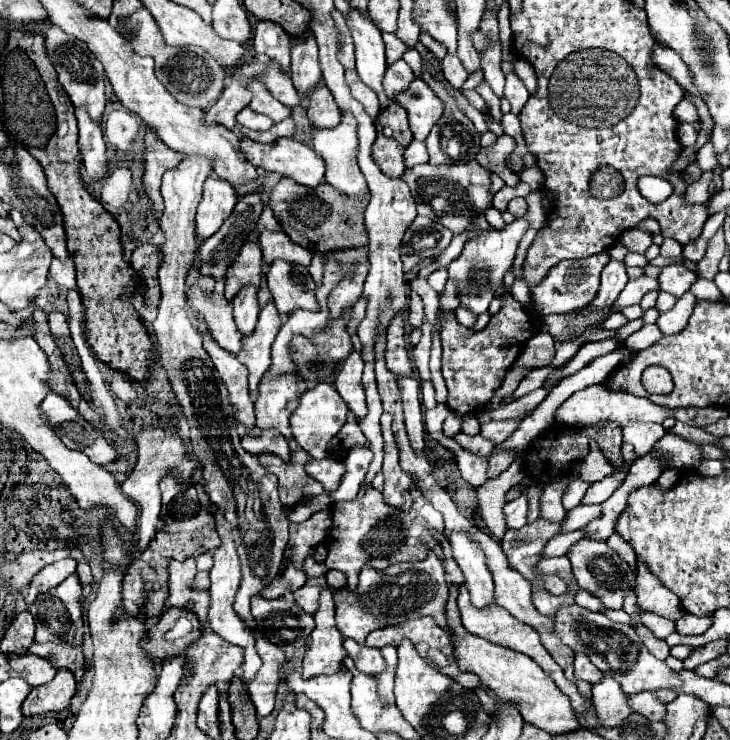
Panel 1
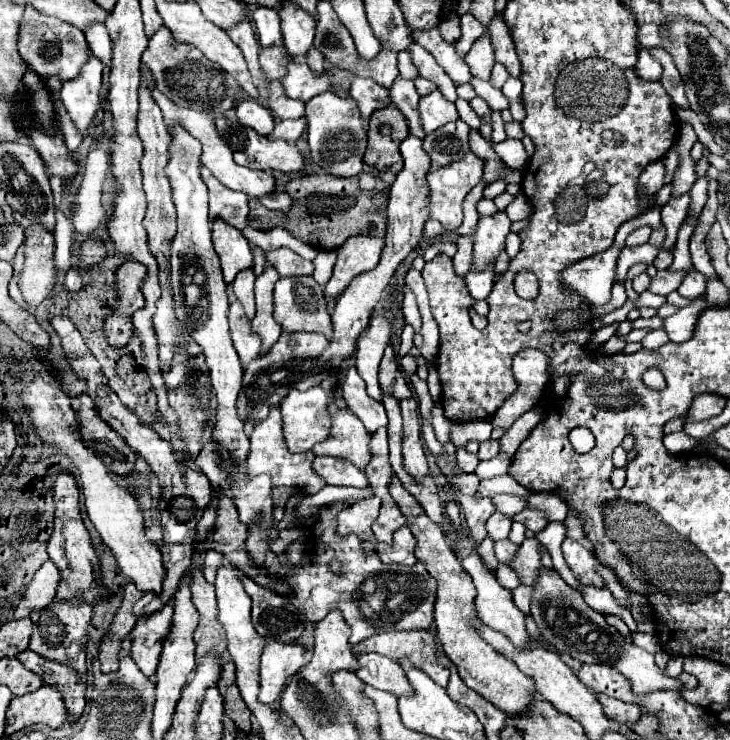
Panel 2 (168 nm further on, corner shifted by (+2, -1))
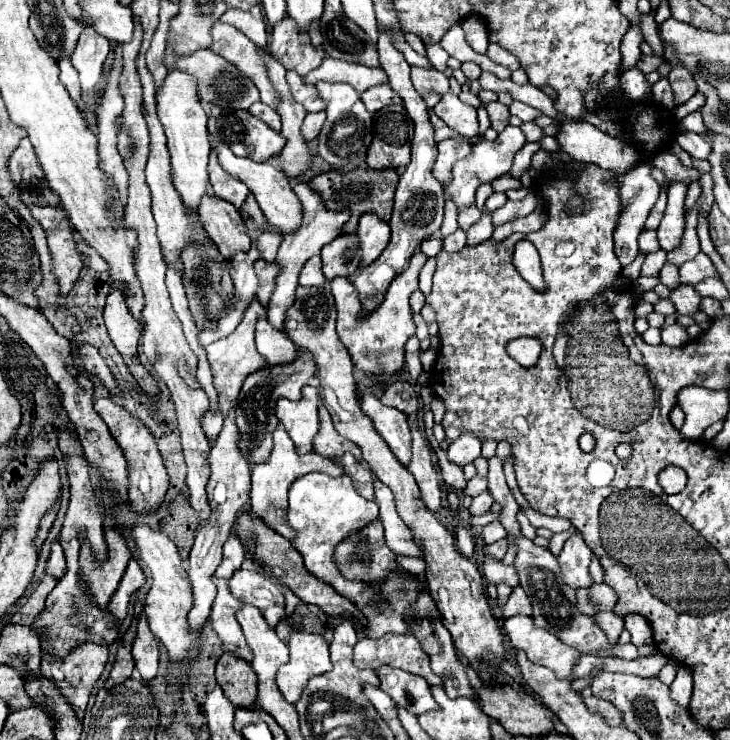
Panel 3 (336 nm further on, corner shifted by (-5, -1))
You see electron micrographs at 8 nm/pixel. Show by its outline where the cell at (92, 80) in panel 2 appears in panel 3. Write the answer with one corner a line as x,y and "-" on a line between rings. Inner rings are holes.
85,25
75,53
71,57
75,69
79,71
79,79
81,79
81,89
83,91
91,91
95,89
101,73
103,73
103,61
109,53
109,39
99,35
93,25

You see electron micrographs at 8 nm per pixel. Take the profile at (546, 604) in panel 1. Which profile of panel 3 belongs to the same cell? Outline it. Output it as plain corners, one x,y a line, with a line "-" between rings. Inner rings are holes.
521,587
513,589
513,593
507,601
507,607
503,609
502,616
504,618
511,617
511,615
531,615
531,603

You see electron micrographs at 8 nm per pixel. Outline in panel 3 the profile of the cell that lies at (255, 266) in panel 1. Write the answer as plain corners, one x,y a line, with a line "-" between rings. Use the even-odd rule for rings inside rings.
205,195
199,205
199,219
225,259
233,259
233,255
249,251
251,239
247,235
245,223
229,201
215,195

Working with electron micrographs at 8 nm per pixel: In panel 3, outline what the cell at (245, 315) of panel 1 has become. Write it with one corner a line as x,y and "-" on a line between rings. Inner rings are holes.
259,259
259,261
255,261
255,271
257,271
257,277
259,277
257,299
261,301
261,305
269,305
271,293
275,289
275,277
279,275
279,265

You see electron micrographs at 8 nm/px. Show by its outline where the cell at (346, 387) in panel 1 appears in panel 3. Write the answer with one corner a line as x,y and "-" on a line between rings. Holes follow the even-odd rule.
361,391
361,409
373,419
377,433
387,441
395,457
409,465
411,461
411,429
407,423
407,415
393,407
385,407
371,391

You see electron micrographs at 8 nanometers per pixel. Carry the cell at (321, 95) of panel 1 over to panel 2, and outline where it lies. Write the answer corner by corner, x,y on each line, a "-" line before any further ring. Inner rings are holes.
310,49
308,51
308,57
306,57
306,63
308,63
308,67
312,69
312,73
314,75
324,75
324,67
326,67
326,63
324,63
324,57
322,57
322,53
318,51
318,49

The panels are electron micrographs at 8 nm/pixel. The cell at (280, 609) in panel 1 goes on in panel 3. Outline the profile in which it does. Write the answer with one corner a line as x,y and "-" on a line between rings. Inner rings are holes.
239,569
229,579
229,589
239,601
255,605
271,627
285,617
285,597
269,575

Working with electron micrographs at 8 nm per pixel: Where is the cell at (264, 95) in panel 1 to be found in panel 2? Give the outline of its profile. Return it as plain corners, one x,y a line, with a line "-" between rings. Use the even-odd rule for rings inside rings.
280,81
268,83
268,109
272,109
272,113
276,113
280,121
304,117
304,103
284,97

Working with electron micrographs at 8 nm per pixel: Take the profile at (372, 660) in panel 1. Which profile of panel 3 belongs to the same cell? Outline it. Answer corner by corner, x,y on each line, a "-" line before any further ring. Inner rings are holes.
383,665
377,671
381,679
381,689
403,709
407,709
413,715
421,715
433,709
439,709
431,695
429,683
413,673
393,669
389,665

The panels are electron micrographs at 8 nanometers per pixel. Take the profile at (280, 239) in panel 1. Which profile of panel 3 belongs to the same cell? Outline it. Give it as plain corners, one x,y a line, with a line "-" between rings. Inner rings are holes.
315,255
305,263
305,267
299,275
299,285
301,287
323,287
325,283
327,283
327,279
321,271
321,257

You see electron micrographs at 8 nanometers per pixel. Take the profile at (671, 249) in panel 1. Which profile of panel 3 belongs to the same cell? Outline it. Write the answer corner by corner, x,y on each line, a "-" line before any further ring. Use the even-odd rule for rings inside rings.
665,263
663,265
663,269
661,269
661,273
659,273
659,279
661,279
661,283
667,287
667,289
675,289
675,287
679,287
679,269
675,267
675,265
669,265
669,263

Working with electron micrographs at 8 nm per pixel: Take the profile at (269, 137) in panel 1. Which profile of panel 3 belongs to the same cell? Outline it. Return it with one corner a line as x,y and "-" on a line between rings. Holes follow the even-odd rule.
319,111
319,113
307,113
307,117
305,117
303,125
301,125
301,133
303,133
303,137
305,137
307,141
317,139
317,135
319,135
323,123
325,123
325,117
327,117
325,111

